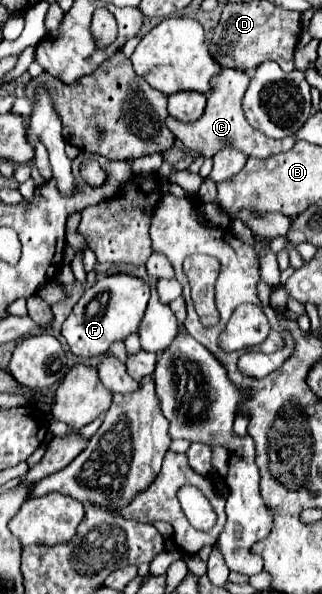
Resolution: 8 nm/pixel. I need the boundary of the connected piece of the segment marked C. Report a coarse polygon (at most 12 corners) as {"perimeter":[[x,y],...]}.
{"perimeter":[[223,70],[211,80],[197,122],[165,122],[187,150],[213,158],[223,148],[265,158],[289,150],[245,122],[249,74]]}

